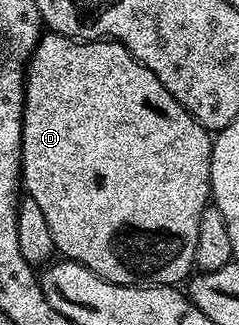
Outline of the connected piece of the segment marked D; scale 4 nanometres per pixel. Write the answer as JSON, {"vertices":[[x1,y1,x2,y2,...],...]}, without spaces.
{"vertices":[[45,32,24,79,24,122,22,123,22,147,20,148,20,172,22,185,27,196,38,203,46,224,54,235,57,254,61,258,77,261,82,267,94,271,102,279,115,285,170,285,179,286,193,272,198,247,198,225,202,211,209,208,212,196,210,163,214,137,180,106,178,99,158,83,158,75,150,71,119,41,101,39,98,41,78,41,64,37,61,33]]}

